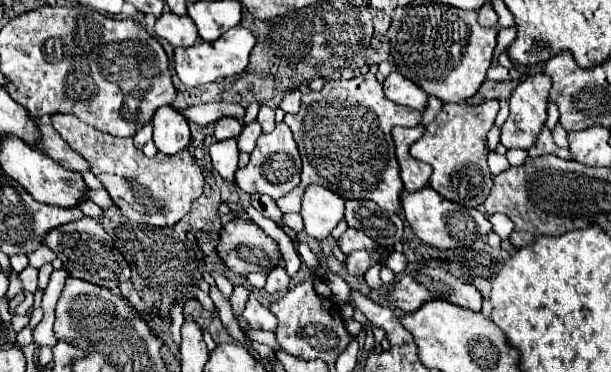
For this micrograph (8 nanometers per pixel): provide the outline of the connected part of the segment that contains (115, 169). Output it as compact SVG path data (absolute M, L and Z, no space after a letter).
M51 114L51 124L59 136L89 162L91 172L109 192L113 204L133 222L155 228L173 226L191 210L191 204L203 192L201 168L187 148L175 156L157 152L153 158L147 158L139 148L135 148L133 138L115 138L107 136L105 132L95 132L91 126L83 124L71 114Z

